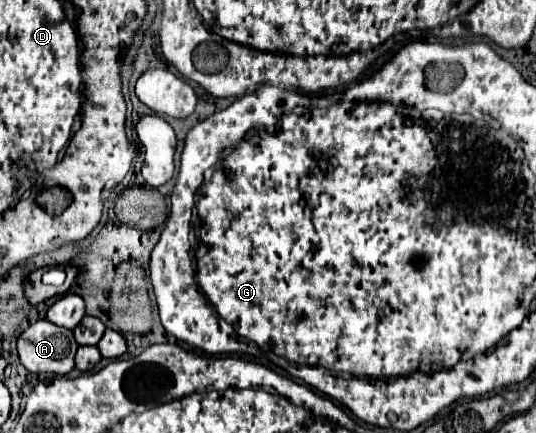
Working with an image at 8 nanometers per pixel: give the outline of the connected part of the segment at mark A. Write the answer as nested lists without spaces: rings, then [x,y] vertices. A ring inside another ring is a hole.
[[[39,319],[31,323],[17,339],[17,353],[23,367],[31,373],[53,373],[53,375],[67,375],[75,367],[75,351],[77,343],[71,329],[63,329],[47,319]]]

